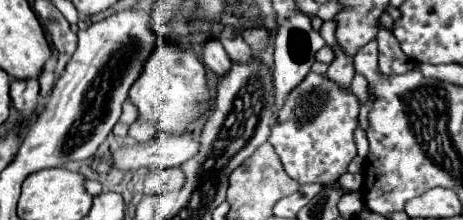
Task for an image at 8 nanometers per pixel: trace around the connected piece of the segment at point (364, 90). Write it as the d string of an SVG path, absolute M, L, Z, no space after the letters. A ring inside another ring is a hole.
M361 74L353 78L353 82L351 82L351 88L349 88L349 90L351 90L351 94L355 94L355 96L357 96L357 100L359 100L359 104L361 104L361 106L369 100L367 80L363 80L363 76L361 76Z

